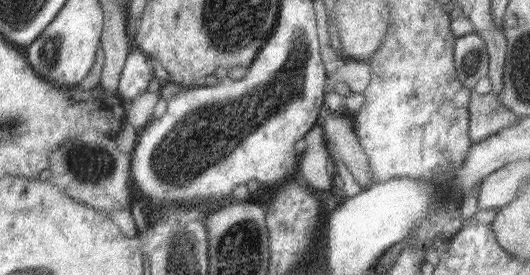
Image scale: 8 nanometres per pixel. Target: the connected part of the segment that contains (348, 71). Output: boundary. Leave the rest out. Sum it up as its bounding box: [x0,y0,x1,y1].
[328,60,373,94]

